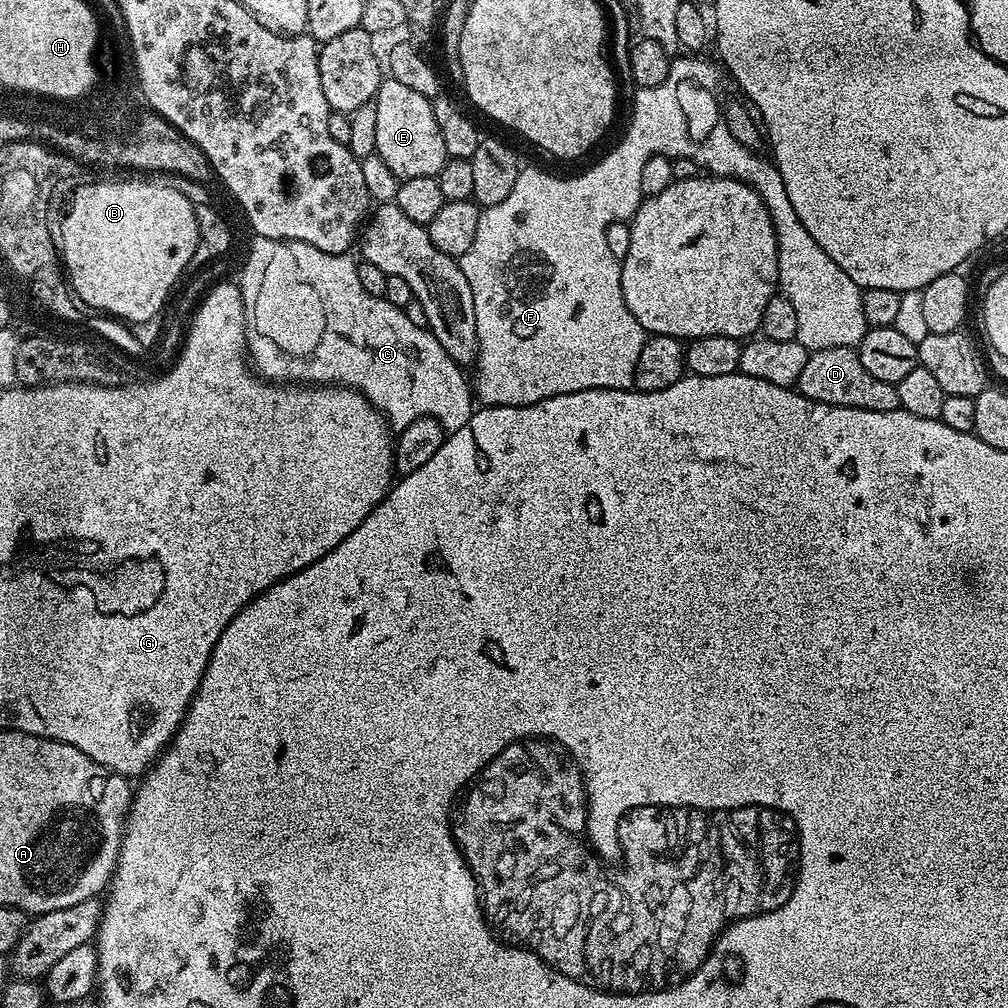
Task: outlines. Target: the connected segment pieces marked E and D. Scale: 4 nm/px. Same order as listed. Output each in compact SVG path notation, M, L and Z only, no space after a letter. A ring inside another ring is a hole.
M384 78L381 79L374 103L378 114L375 155L380 156L390 168L390 173L399 181L436 177L450 157L446 150L446 142L442 142L438 122L434 119L432 100L415 90L410 90L410 86L405 86L403 82Z
M833 346L830 349L809 352L806 364L795 383L795 387L808 400L816 404L833 404L843 408L895 412L900 408L898 390L890 382L882 382L866 370L856 348Z

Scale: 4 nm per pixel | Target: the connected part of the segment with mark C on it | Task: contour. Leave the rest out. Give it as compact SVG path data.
M256 236L253 239L252 249L248 252L248 261L244 264L244 269L240 272L238 287L242 298L244 299L244 319L247 327L250 329L250 356L254 361L254 368L257 373L265 380L280 382L284 379L291 380L294 378L304 386L343 386L354 388L361 392L373 406L384 415L385 420L393 429L399 430L414 422L416 418L429 416L437 419L444 428L445 433L457 432L470 422L474 411L474 392L470 387L470 380L464 377L464 372L459 368L457 361L434 338L427 327L415 324L407 315L409 314L403 308L396 308L389 300L383 296L371 296L362 290L362 282L358 282L358 270L356 269L357 261L351 260L351 255L335 256L329 252L318 250L306 242L297 240L271 240L265 236Z

